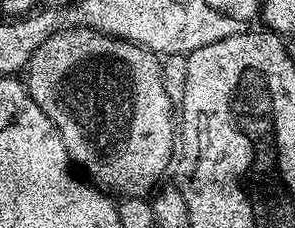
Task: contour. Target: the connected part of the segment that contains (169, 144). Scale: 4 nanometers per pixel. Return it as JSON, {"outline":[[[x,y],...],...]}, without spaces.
{"outline":[[[91,27],[63,29],[36,49],[26,66],[24,82],[32,101],[56,125],[71,164],[93,186],[114,197],[140,199],[163,182],[162,174],[176,155],[176,107],[168,93],[164,93],[162,65],[154,52],[111,35],[101,35]]]}

